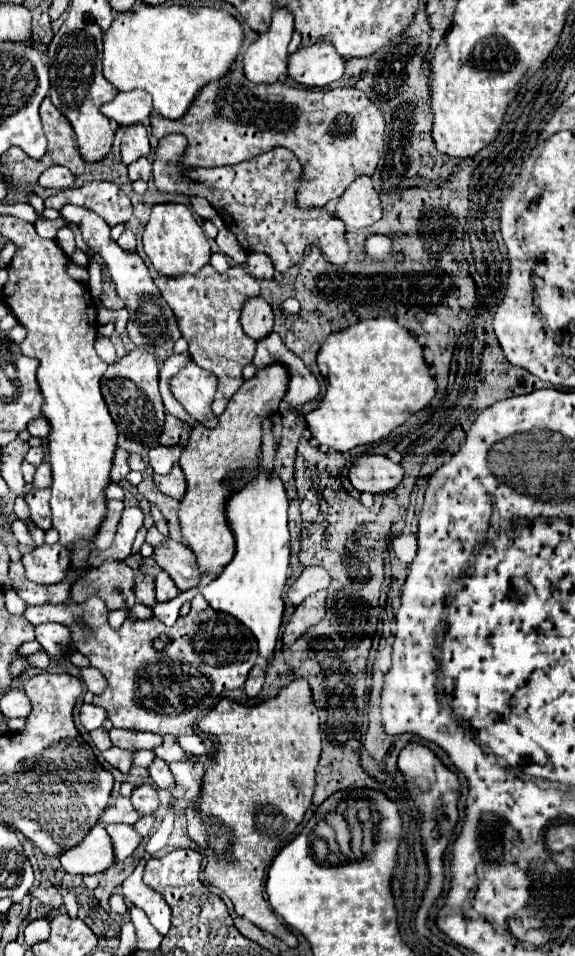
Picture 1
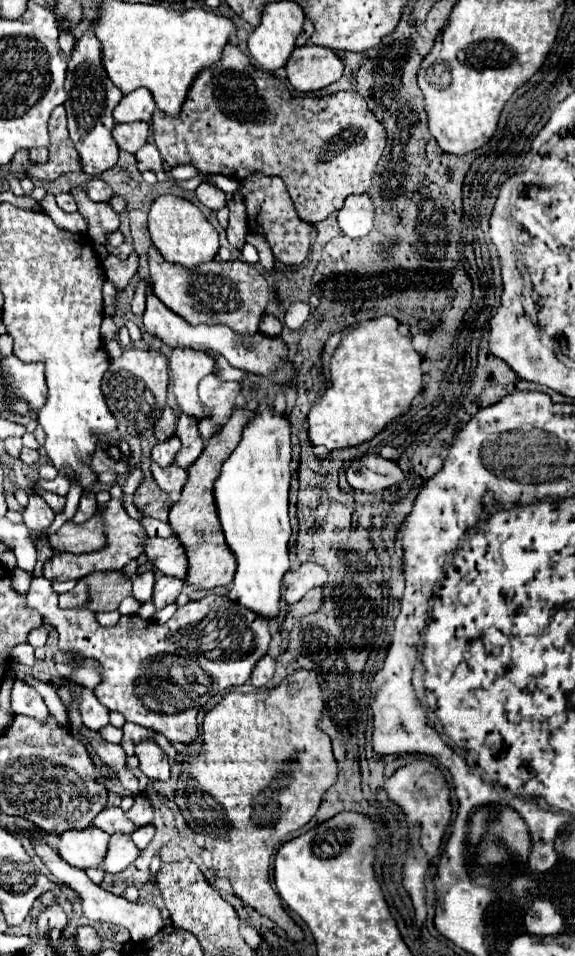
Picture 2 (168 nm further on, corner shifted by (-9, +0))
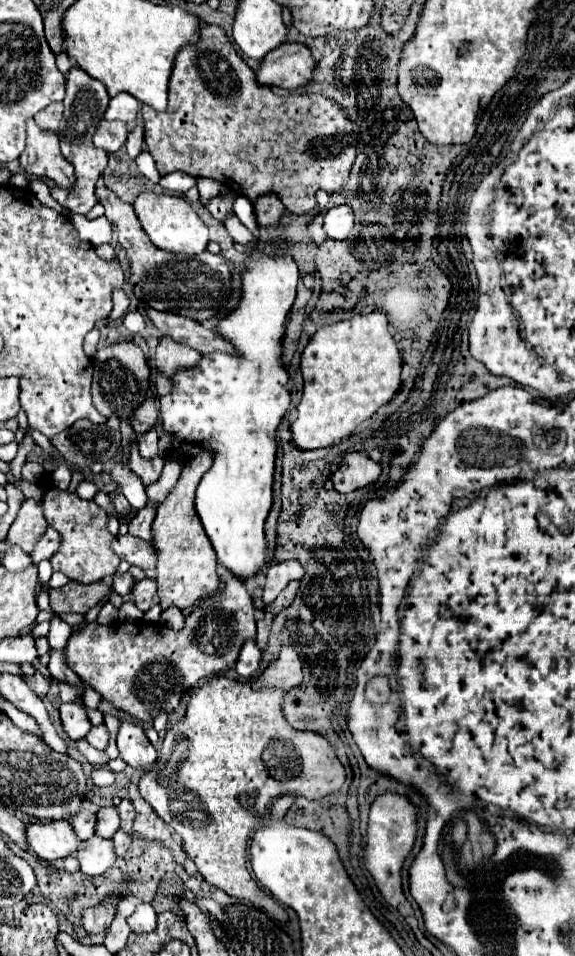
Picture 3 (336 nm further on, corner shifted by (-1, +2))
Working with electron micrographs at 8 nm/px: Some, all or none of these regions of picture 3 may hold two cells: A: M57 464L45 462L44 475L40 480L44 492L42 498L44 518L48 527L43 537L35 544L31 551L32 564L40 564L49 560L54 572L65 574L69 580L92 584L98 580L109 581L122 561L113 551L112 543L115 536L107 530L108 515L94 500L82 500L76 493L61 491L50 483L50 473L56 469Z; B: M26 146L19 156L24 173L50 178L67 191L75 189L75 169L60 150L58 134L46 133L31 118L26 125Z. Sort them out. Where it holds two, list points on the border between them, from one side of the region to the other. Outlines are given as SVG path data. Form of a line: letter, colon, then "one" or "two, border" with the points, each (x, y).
A: two, border (48, 526), (53, 527), (61, 538), (58, 548), (49, 559)
B: one

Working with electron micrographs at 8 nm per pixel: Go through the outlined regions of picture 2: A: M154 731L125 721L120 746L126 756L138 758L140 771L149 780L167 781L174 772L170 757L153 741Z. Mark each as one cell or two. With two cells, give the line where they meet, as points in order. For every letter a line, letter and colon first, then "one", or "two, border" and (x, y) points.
A: two, border (152, 739), (143, 738), (138, 741), (134, 745), (134, 754)

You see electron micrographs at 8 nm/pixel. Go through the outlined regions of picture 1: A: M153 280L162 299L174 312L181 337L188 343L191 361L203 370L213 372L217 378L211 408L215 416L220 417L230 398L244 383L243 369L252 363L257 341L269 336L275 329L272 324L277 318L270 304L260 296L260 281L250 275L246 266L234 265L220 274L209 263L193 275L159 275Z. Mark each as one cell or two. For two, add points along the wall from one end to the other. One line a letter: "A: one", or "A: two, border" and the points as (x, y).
A: two, border (259, 295), (244, 301), (239, 316), (243, 330), (256, 341)

